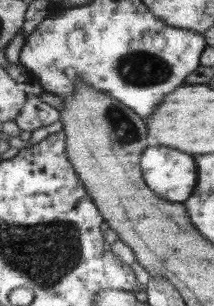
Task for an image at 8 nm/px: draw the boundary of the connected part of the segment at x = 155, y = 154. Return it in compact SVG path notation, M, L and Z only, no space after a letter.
M152 145L141 157L145 183L162 199L184 203L197 189L197 164L193 155L178 148Z

